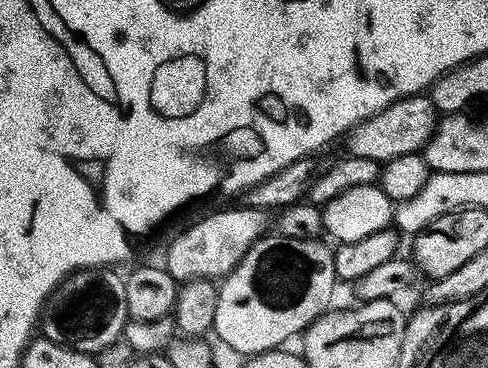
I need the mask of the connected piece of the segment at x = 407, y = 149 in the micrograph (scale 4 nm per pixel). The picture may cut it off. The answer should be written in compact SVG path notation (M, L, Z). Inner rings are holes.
M415 95L413 97L401 97L384 107L376 115L364 119L359 125L350 128L345 134L345 152L352 157L372 159L379 163L385 163L396 159L400 155L408 155L425 150L426 143L434 133L434 127L440 120L438 108L430 101L429 96Z

